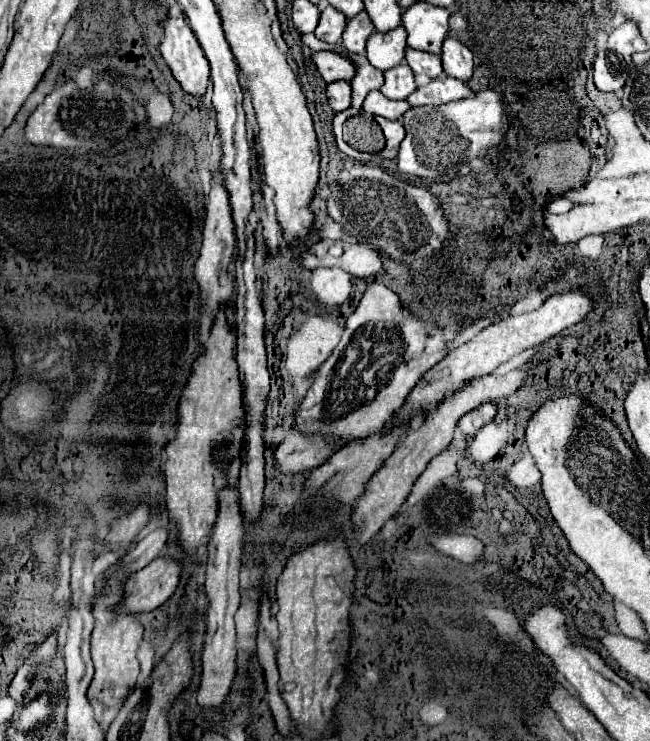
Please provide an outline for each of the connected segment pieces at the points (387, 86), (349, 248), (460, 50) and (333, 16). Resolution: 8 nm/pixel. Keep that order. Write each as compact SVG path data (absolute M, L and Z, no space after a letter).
M405 62L385 70L383 76L385 76L385 82L381 86L381 92L389 100L405 100L417 88L413 80L413 70Z
M319 240L307 252L301 252L299 264L307 270L337 266L353 276L375 276L383 270L381 256L359 242Z
M451 36L445 38L441 60L443 60L443 70L449 76L455 76L455 78L465 80L465 82L471 78L471 74L473 74L473 54L457 38L451 38Z
M323 6L319 14L319 24L315 28L315 36L323 42L339 44L345 24L347 24L345 14L339 14L339 10L335 10L333 6Z

